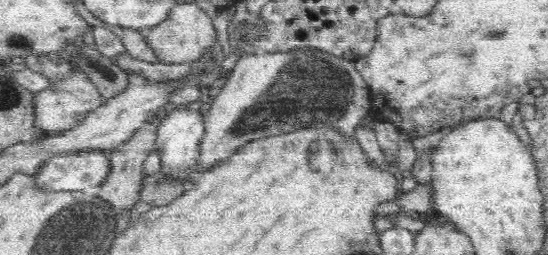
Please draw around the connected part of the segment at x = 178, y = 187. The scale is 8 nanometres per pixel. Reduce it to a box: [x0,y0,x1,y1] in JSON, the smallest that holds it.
[140,170,187,207]

